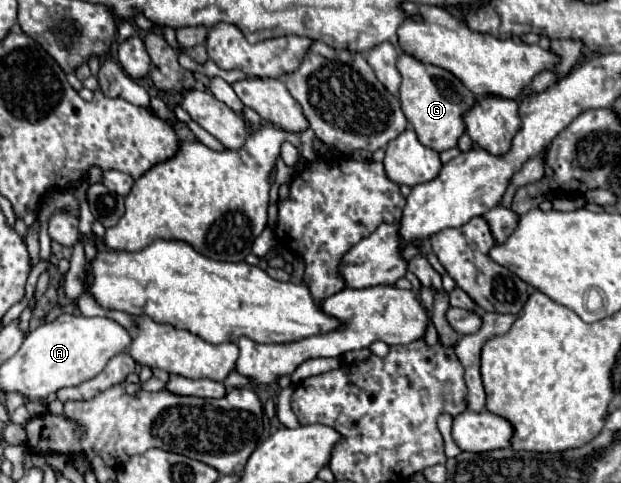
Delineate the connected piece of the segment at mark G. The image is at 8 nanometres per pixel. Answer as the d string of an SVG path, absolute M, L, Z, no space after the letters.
M409 53L399 55L397 69L403 77L403 83L399 89L401 109L407 117L407 121L413 125L419 141L425 147L431 147L439 153L455 147L457 139L465 131L463 113L477 101L477 97L453 73L449 73L437 65L417 61Z

